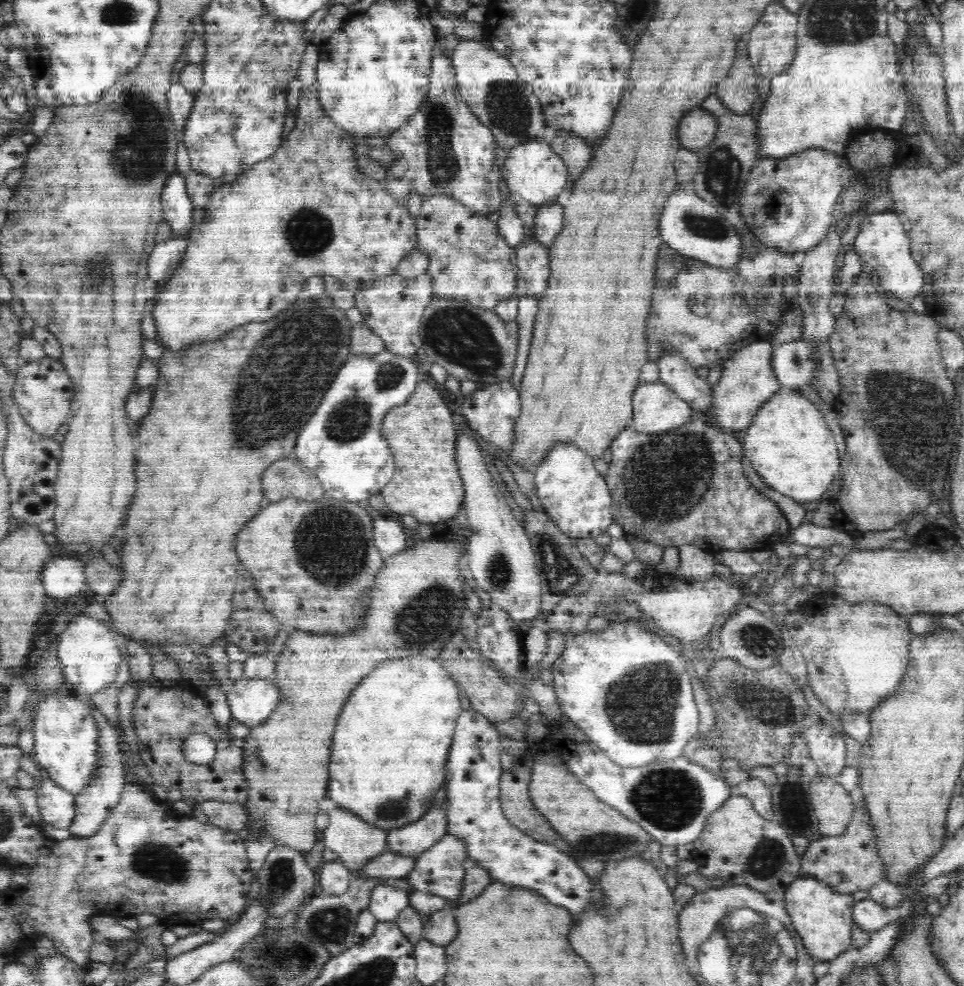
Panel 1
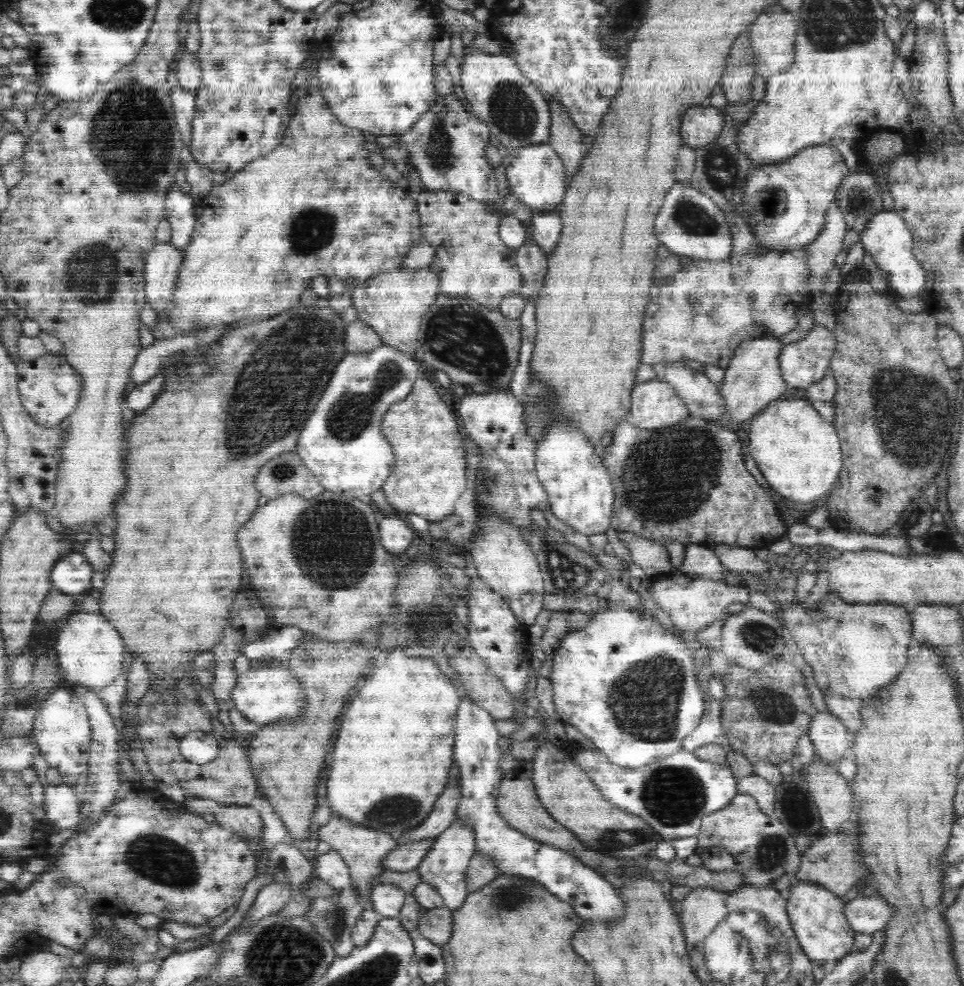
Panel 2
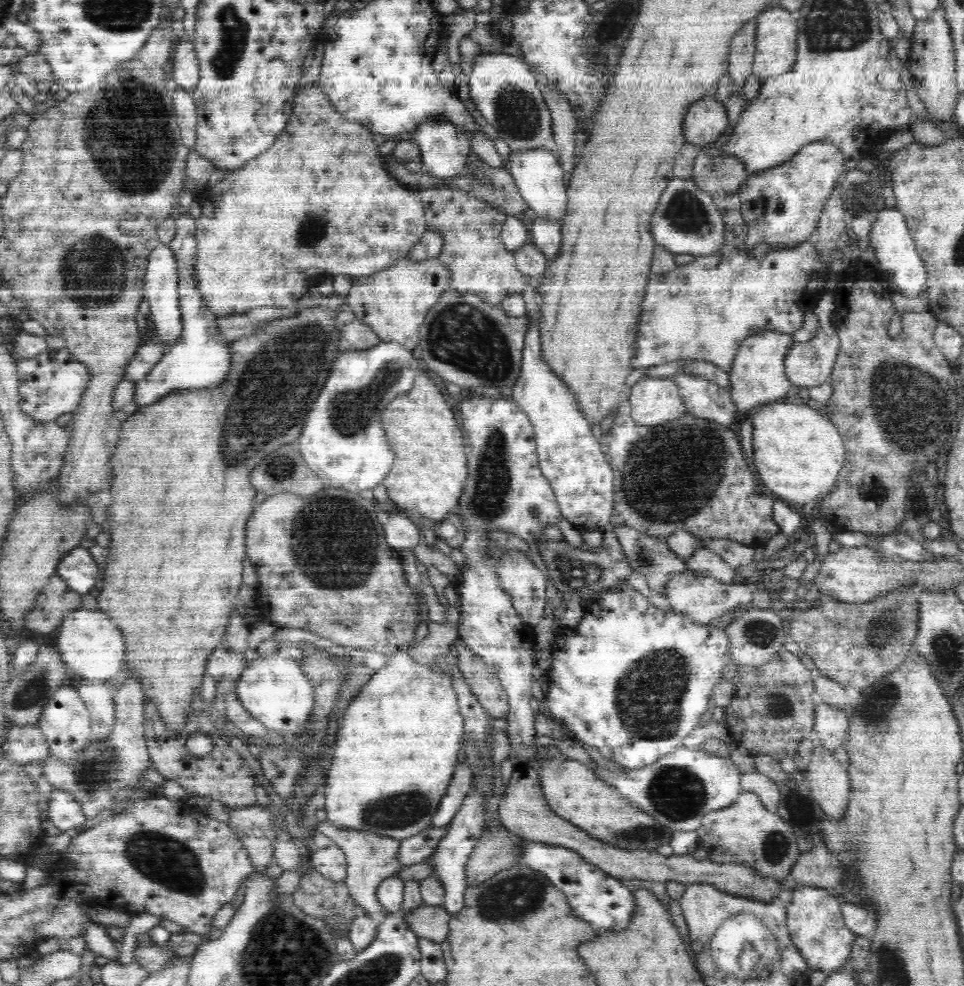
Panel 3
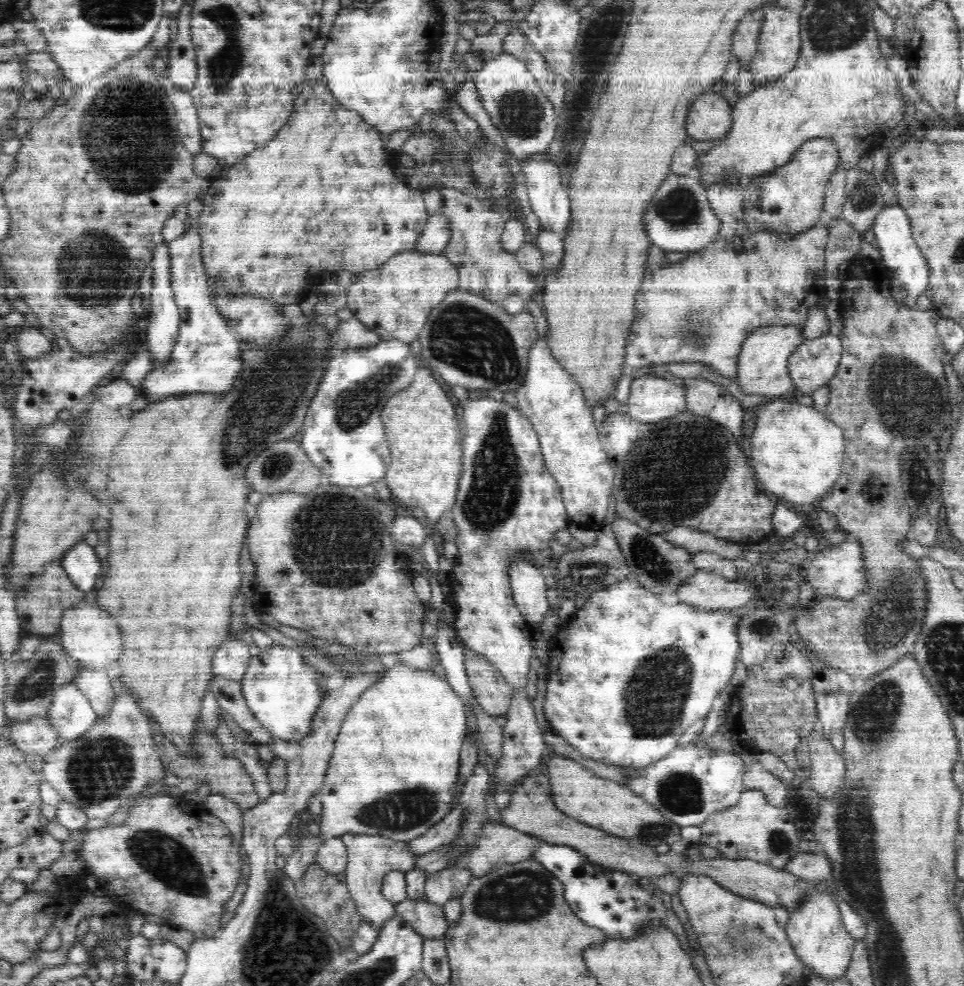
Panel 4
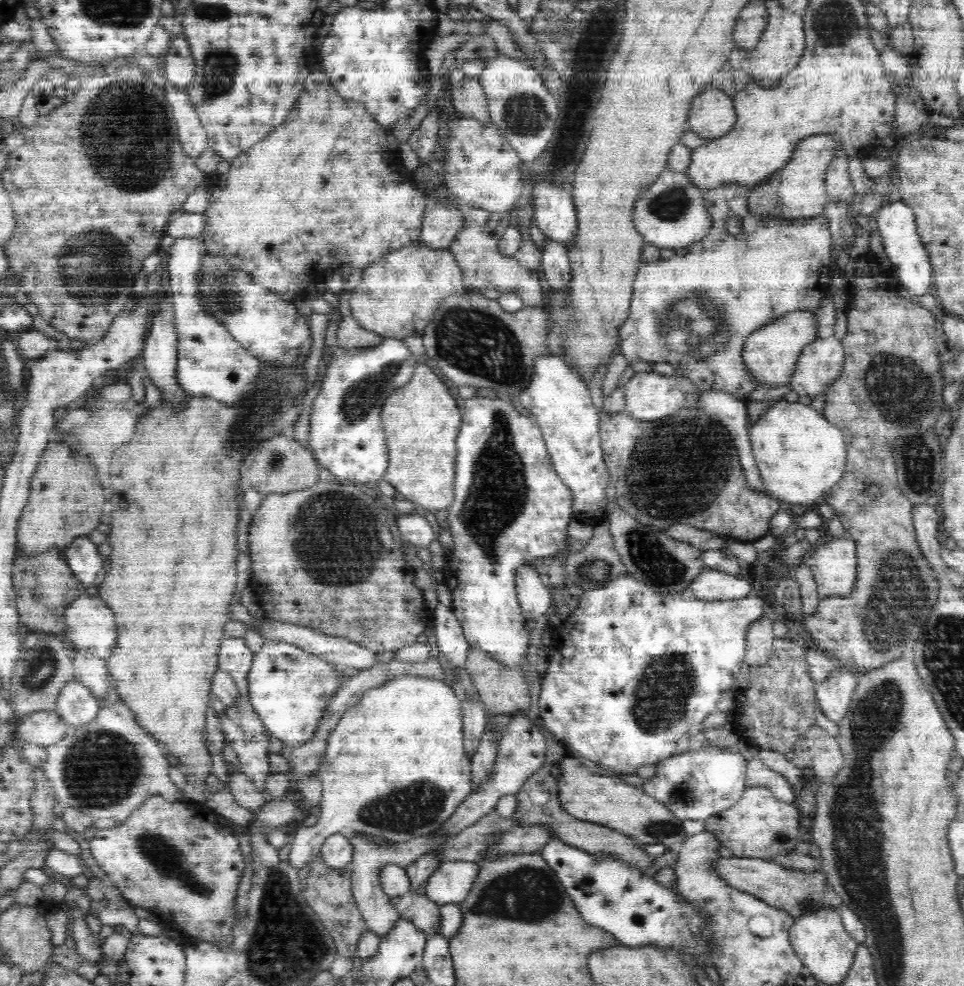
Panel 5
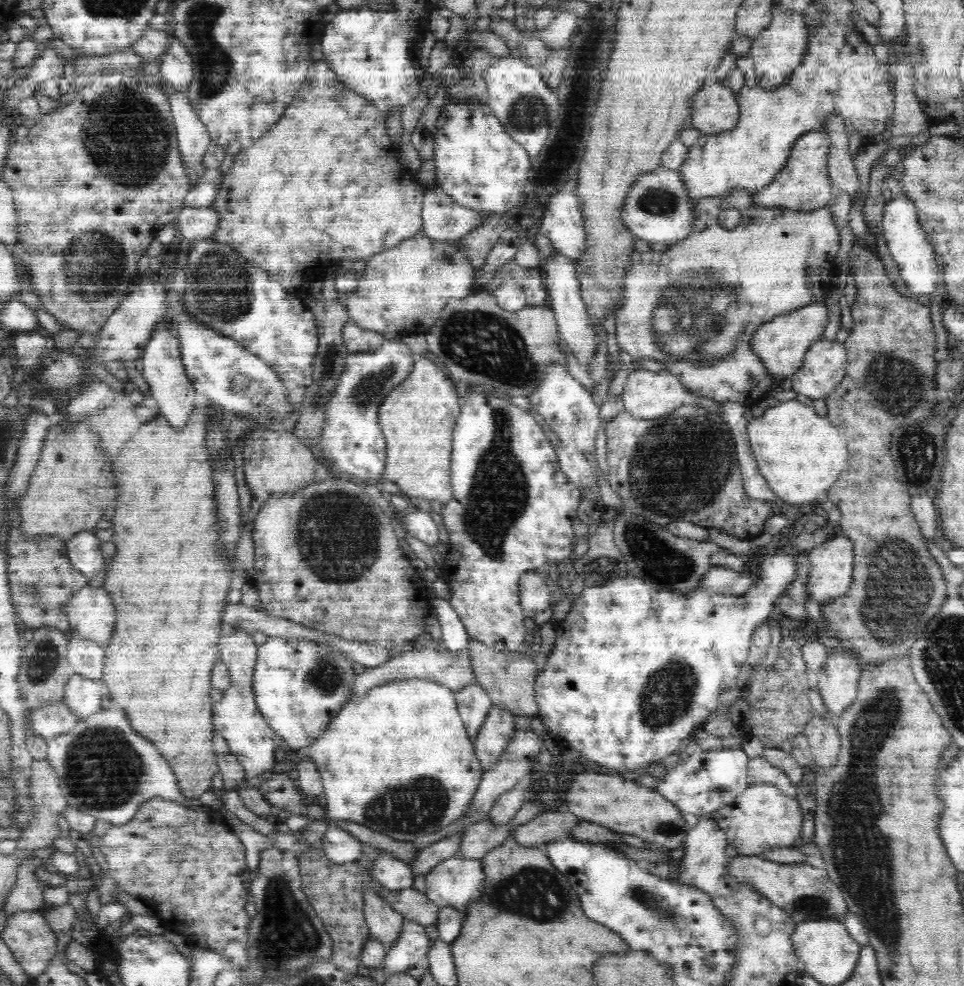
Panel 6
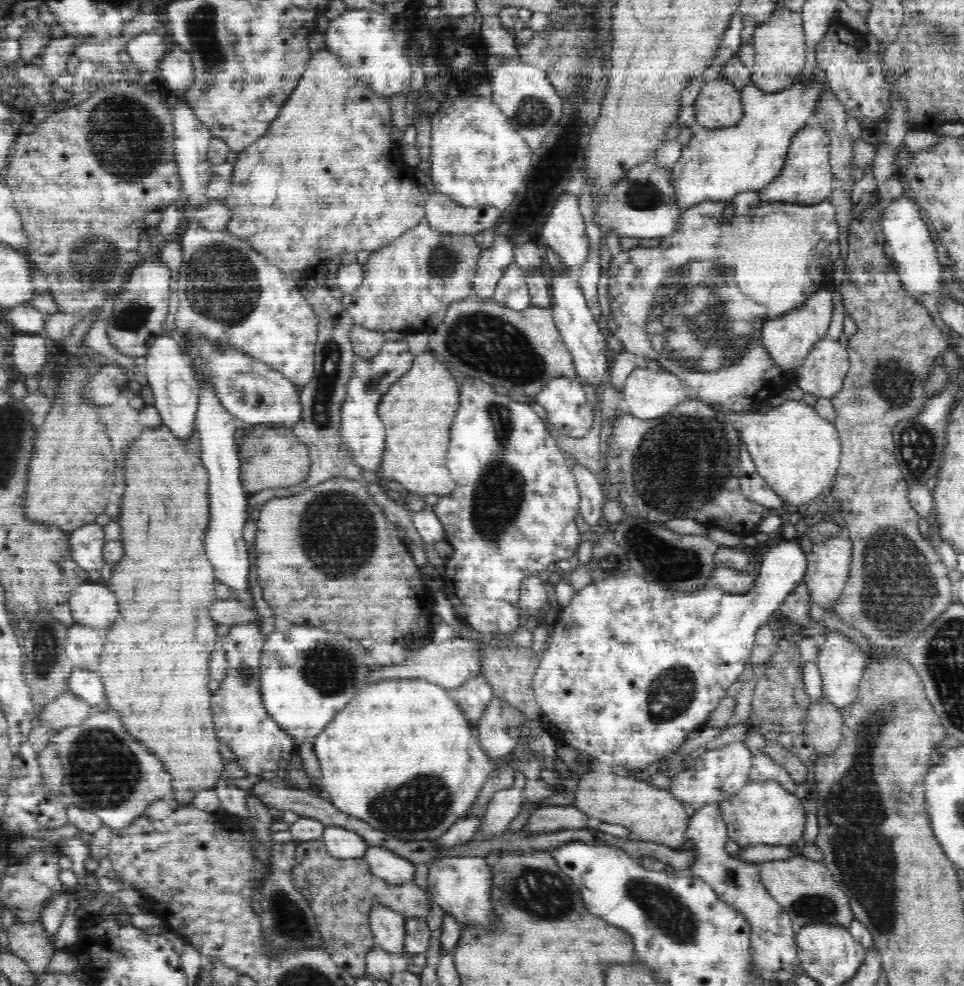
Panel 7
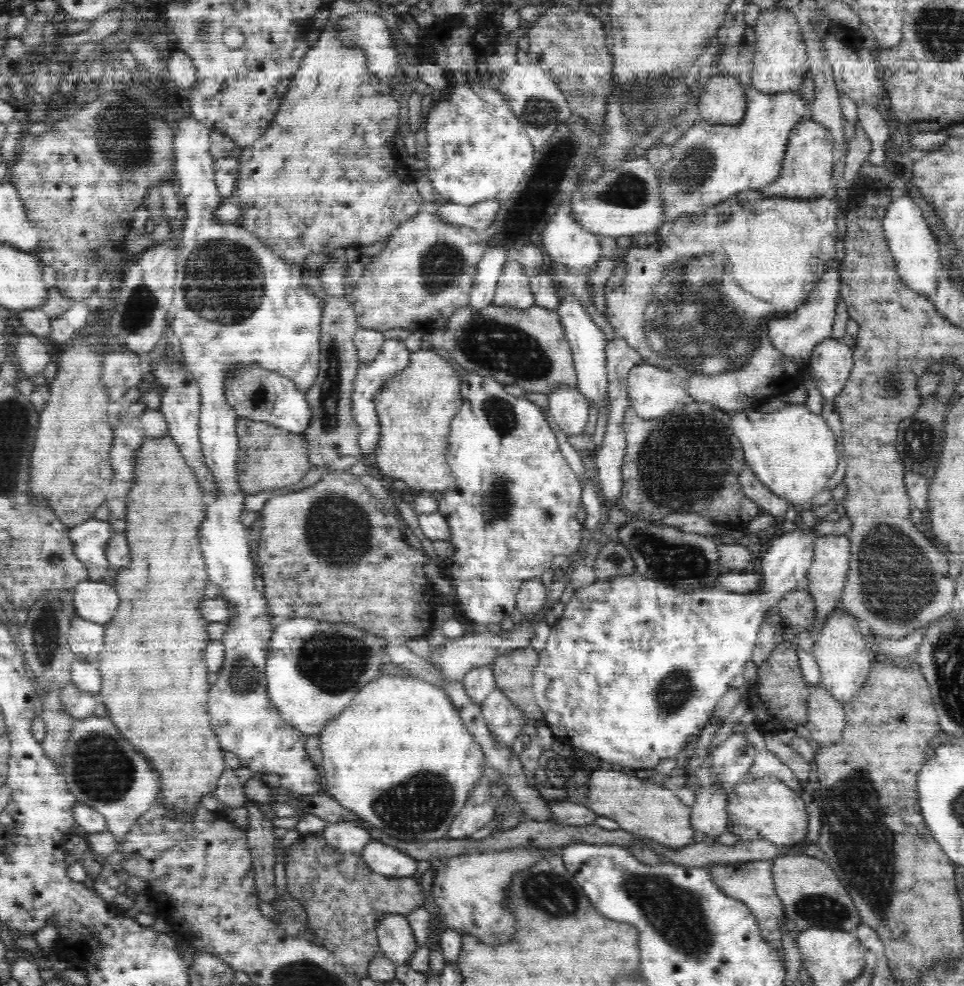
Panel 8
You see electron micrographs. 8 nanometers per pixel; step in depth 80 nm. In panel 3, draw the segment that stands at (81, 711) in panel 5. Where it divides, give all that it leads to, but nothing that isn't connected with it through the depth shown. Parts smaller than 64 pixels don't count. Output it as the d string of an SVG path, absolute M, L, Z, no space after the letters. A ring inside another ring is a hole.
M74 683L59 686L54 691L52 698L48 700L41 712L37 725L41 728L43 737L46 739L50 758L59 758L59 760L76 758L82 752L82 748L86 748L92 739L91 715Z

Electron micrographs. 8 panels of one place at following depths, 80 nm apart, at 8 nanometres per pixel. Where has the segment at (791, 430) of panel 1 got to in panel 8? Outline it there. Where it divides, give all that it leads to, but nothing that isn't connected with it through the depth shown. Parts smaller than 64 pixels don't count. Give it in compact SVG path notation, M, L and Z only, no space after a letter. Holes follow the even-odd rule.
M790 405L766 414L755 407L747 408L731 413L731 422L751 473L774 494L799 509L807 507L836 472L836 436L822 415L810 411L806 405Z

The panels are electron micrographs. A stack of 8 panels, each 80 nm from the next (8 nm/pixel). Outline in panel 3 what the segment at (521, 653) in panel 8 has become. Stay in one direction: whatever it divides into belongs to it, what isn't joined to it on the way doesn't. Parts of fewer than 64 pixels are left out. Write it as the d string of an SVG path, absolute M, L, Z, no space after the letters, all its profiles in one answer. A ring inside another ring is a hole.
M455 639L453 645L457 650L458 670L468 682L471 693L492 719L505 718L509 710L509 700L499 678L487 668L483 658L472 652L462 639Z

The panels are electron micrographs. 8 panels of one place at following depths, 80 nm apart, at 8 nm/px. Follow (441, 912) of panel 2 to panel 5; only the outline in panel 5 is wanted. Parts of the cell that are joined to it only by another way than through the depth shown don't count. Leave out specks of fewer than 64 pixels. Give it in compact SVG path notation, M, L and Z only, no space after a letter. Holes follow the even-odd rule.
M416 891L390 898L391 905L401 914L401 919L409 919L414 926L420 927L428 935L440 933L440 908L426 895L419 895Z

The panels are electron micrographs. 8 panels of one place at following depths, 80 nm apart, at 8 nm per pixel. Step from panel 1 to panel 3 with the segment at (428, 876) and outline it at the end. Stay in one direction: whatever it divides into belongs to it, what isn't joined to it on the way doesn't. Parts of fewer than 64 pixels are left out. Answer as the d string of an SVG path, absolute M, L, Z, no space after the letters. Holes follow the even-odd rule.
M475 786L470 788L466 798L464 798L462 807L460 807L460 811L451 821L446 836L442 838L438 848L429 856L429 862L432 862L432 874L430 877L445 882L446 894L442 906L451 916L460 912L465 905L464 894L466 894L466 888L468 887L465 874L466 864L472 850L478 845L480 838L483 836L483 830L486 828L486 802L486 796L481 794L479 788L475 788Z

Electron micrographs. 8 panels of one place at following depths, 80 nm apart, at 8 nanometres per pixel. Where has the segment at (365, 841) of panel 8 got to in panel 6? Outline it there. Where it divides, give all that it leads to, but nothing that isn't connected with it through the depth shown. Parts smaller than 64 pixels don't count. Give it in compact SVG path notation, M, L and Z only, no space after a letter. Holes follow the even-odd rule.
M337 827L327 831L321 845L328 858L336 865L358 860L365 849L364 844Z

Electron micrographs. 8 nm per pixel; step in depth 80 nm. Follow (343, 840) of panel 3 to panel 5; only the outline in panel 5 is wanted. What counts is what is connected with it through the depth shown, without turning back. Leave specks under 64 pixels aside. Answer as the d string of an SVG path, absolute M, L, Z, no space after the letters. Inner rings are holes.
M351 832L347 833L348 842L352 843L353 855L349 862L350 868L353 868L352 889L355 895L358 910L361 911L365 920L366 928L370 932L376 933L380 938L388 937L394 930L397 922L401 920L401 914L391 905L389 896L383 891L381 883L381 871L387 865L396 865L406 869L412 862L416 862L420 856L427 851L434 851L440 848L451 837L434 837L434 834L423 835L419 838L408 840L408 842L392 843L388 846L377 844L377 840L369 840L365 836L358 836Z

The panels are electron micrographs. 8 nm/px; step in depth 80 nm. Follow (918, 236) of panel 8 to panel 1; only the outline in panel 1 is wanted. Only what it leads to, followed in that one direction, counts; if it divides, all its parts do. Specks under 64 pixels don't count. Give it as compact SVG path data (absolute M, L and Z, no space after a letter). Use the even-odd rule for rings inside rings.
M874 212L862 219L854 242L854 250L860 256L863 270L873 270L878 276L878 284L883 292L897 300L910 303L911 299L920 296L925 285L924 271L913 259L910 250L911 242L904 223L894 212Z

